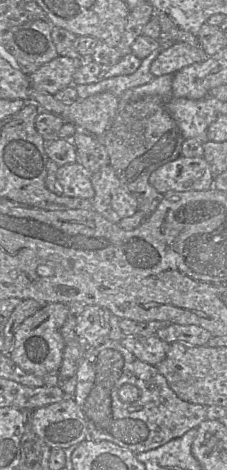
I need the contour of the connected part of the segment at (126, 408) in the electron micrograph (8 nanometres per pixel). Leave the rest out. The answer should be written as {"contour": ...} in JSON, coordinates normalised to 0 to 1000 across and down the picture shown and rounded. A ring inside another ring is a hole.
{"contour":[[[467,721],[423,738],[379,740],[379,755],[348,772],[335,798],[339,817],[322,847],[366,874],[392,936],[485,938],[608,966],[806,928],[912,891],[916,864],[833,857],[789,847],[687,779],[612,766],[529,726]],[[555,815],[604,821],[621,832],[617,847],[586,857],[551,857],[520,843],[524,826]]]}

